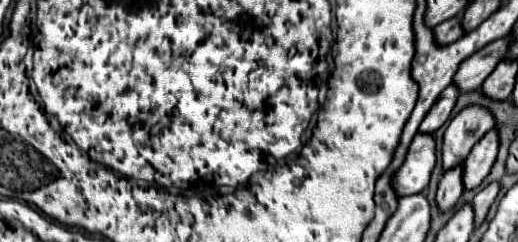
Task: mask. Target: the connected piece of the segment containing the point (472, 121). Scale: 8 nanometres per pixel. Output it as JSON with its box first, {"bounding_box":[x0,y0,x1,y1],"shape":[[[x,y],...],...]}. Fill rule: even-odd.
{"bounding_box":[442,105,494,169],"shape":[[[482,105],[464,107],[448,125],[442,145],[444,169],[458,165],[468,157],[470,149],[482,139],[484,133],[494,129],[494,115]]]}

